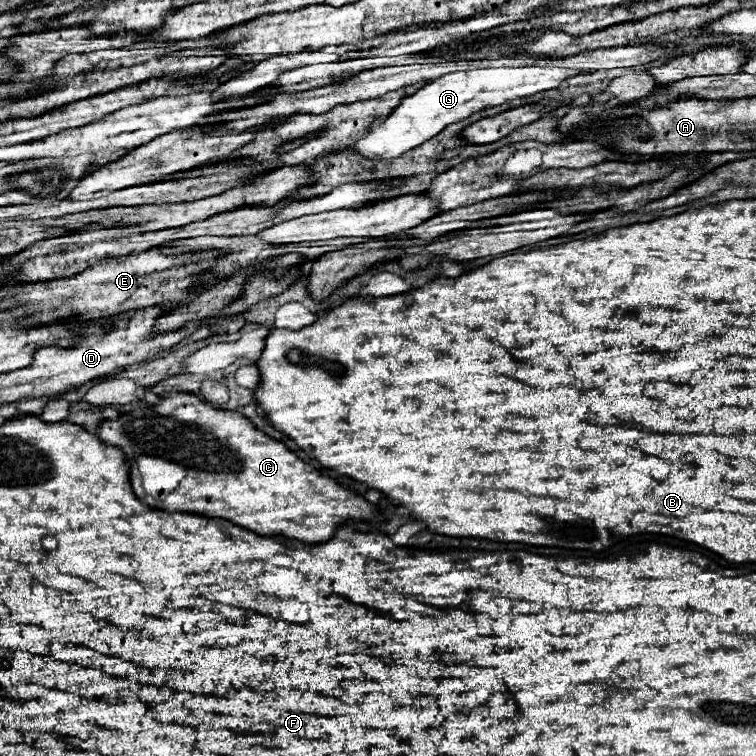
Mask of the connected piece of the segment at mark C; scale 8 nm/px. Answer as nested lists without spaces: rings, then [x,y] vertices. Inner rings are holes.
[[[172,391],[150,409],[124,411],[118,415],[118,419],[106,419],[96,427],[96,437],[106,445],[114,445],[122,453],[126,453],[130,463],[130,482],[133,492],[142,503],[154,509],[188,511],[188,513],[200,513],[208,517],[222,517],[258,535],[286,535],[304,543],[328,541],[334,535],[336,527],[340,527],[346,519],[378,522],[385,520],[377,506],[368,503],[360,495],[350,493],[348,489],[340,487],[334,479],[322,475],[318,469],[298,459],[296,453],[292,453],[282,441],[276,441],[266,433],[258,431],[250,423],[250,419],[246,419],[242,413],[212,407],[212,403],[206,403],[194,393]],[[138,455],[156,455],[182,465],[186,469],[184,481],[180,481],[180,485],[164,501],[156,497],[148,497],[148,493],[139,491],[143,487],[136,462]]]

